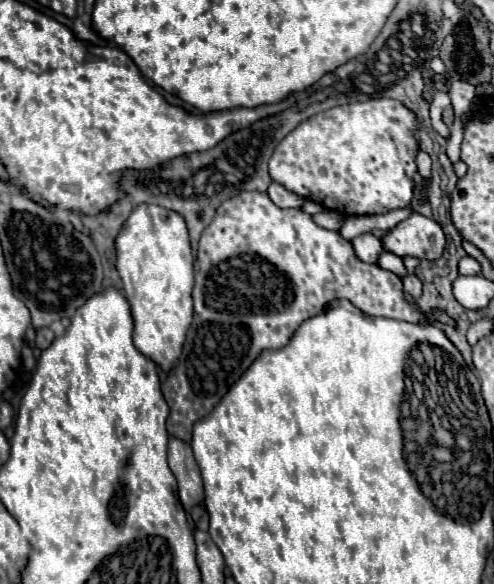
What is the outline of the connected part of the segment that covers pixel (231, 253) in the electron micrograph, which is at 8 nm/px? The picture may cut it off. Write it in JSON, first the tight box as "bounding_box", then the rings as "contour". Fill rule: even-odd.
{"bounding_box":[162,192,456,442],"contour":[[[238,192],[236,196],[224,200],[224,204],[220,204],[216,210],[214,220],[200,236],[196,260],[198,272],[192,292],[194,320],[188,330],[184,350],[178,358],[178,366],[174,368],[174,378],[168,374],[162,382],[162,394],[170,406],[166,428],[172,436],[184,442],[190,442],[192,424],[212,412],[212,408],[250,368],[252,360],[256,360],[260,352],[284,348],[296,328],[310,316],[324,312],[324,306],[334,298],[346,298],[370,316],[398,318],[412,324],[456,324],[456,320],[440,308],[430,312],[418,310],[412,302],[406,300],[402,280],[396,274],[382,270],[376,264],[364,264],[356,256],[352,242],[342,238],[340,232],[320,228],[302,208],[278,208],[266,192]]]}

